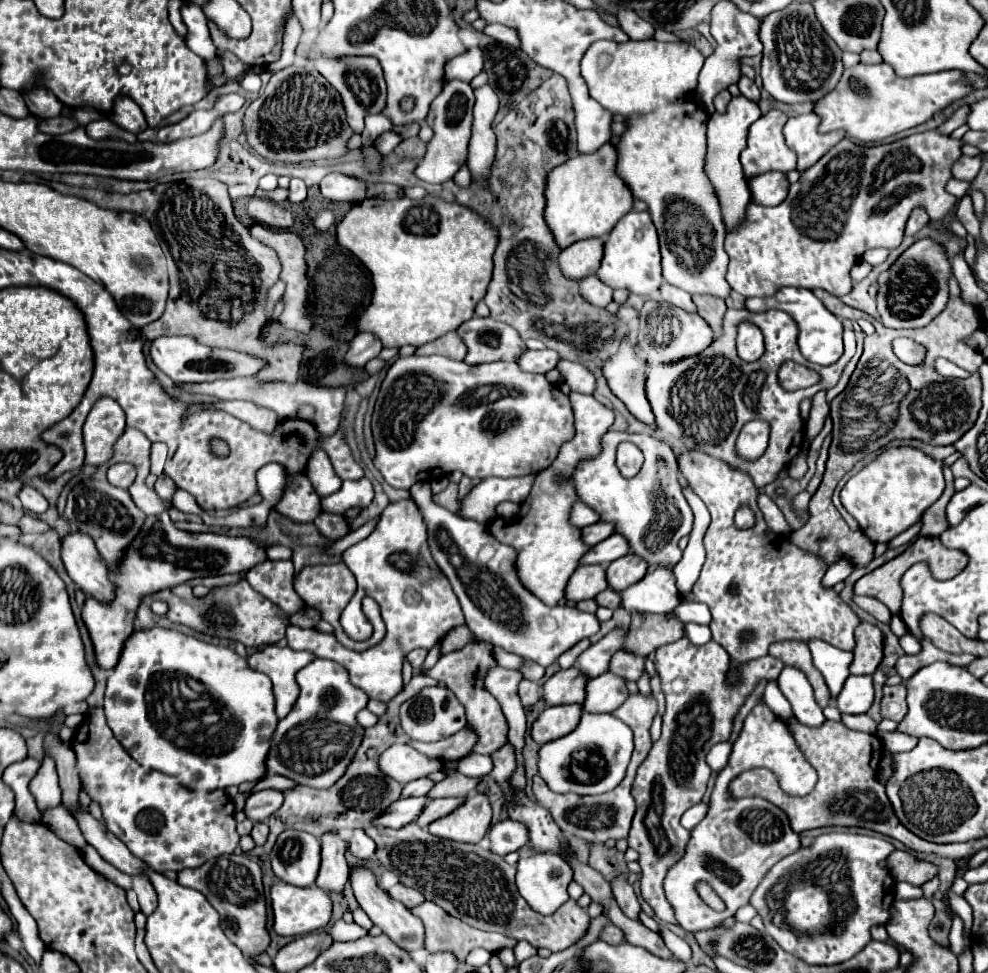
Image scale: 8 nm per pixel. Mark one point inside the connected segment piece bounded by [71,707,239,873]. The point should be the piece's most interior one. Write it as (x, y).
(171, 828)

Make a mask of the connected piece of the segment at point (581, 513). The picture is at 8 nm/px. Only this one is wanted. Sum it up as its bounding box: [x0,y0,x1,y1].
[573,501,601,527]

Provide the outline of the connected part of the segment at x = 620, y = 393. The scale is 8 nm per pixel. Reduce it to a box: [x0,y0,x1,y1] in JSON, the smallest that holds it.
[603,341,653,425]

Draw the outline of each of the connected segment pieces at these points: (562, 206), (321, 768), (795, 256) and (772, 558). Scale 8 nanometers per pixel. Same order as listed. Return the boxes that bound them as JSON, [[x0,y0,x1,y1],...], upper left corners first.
[[545,143,633,249],[269,659,369,789],[725,131,963,297],[679,449,861,685]]

